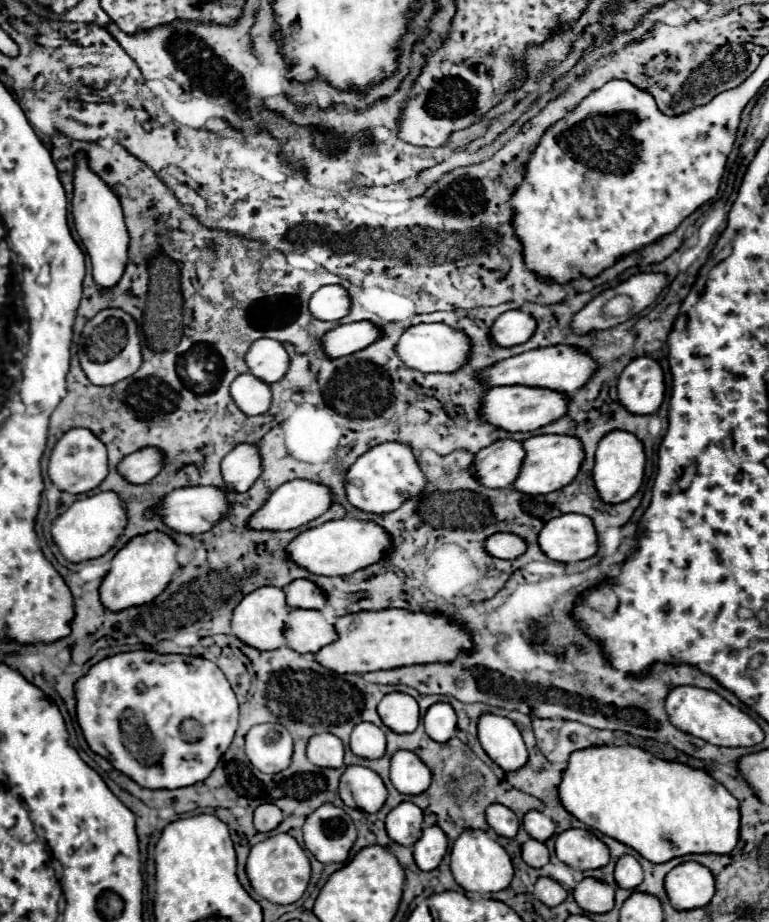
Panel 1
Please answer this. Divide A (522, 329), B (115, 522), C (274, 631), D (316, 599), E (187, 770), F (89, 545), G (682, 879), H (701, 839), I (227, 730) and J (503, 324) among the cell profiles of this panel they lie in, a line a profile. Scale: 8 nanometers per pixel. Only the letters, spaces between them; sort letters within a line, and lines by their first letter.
A J
B F
C
D
E I
G
H

